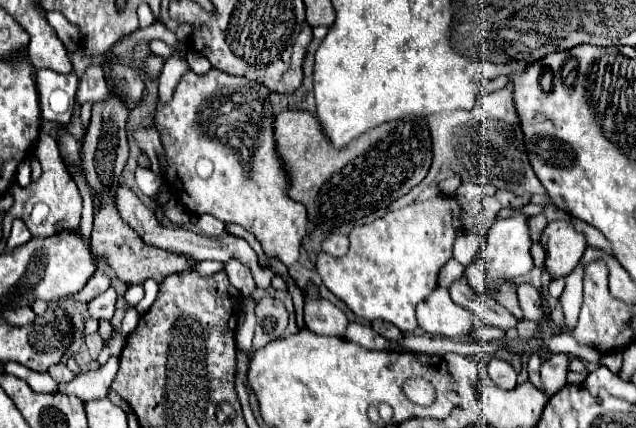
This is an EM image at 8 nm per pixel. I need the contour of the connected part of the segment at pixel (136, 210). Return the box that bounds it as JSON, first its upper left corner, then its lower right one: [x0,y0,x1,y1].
[112,183,276,289]

